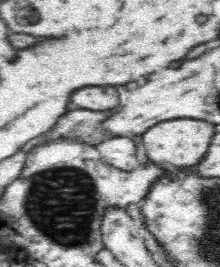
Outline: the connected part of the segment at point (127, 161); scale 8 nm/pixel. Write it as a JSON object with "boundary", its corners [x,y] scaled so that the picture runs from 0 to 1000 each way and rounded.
{"boundary":[[[505,513],[436,551],[486,618],[564,644],[618,637],[641,607],[623,592],[623,539],[595,513]]]}

